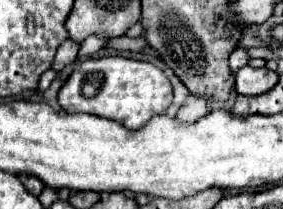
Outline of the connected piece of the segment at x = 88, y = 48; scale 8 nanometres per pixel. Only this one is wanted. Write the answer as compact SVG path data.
M89 36L83 44L81 44L81 56L85 58L85 56L89 56L89 54L93 54L93 52L97 52L97 50L101 50L103 48L103 44L107 42L107 38L99 38L99 36Z

